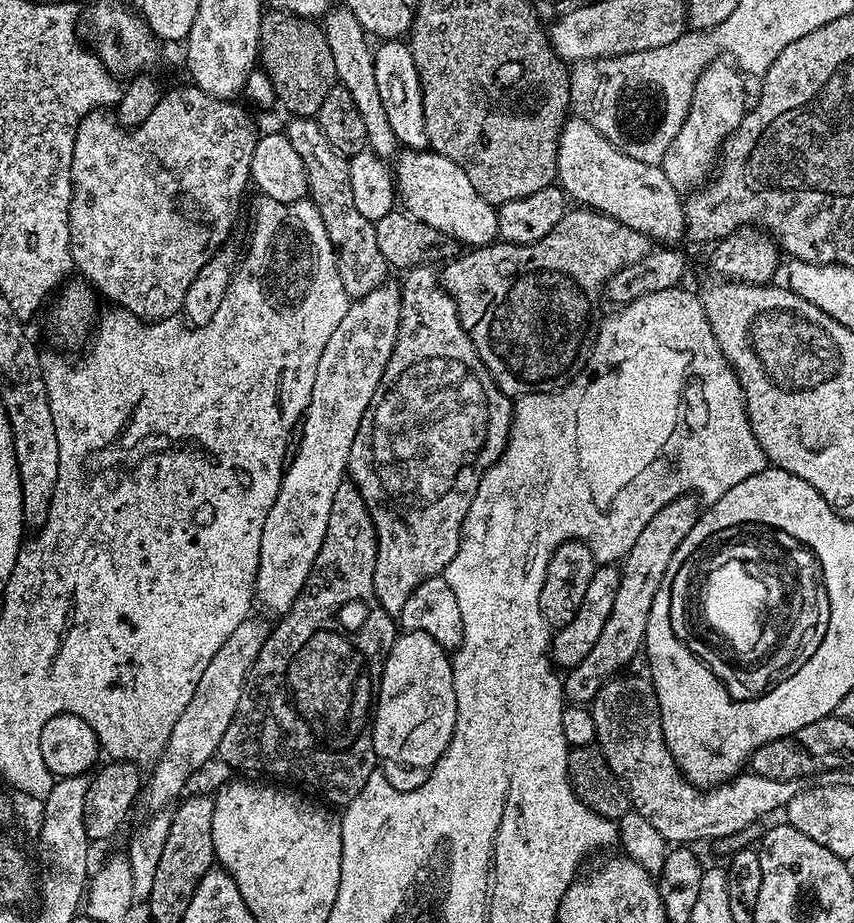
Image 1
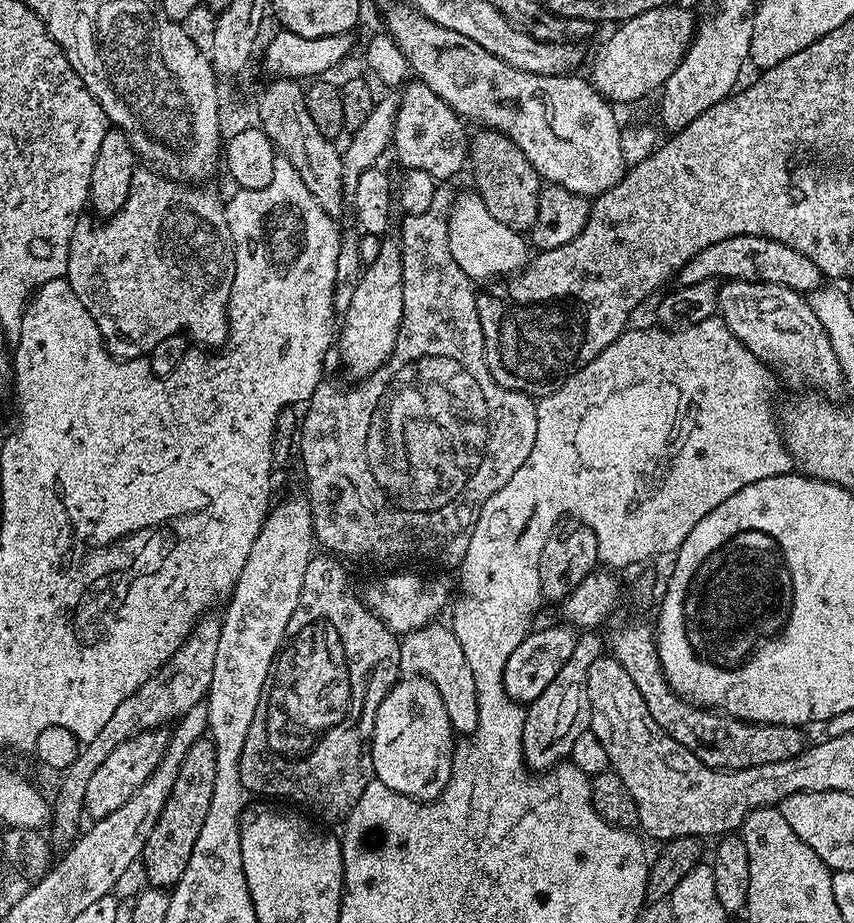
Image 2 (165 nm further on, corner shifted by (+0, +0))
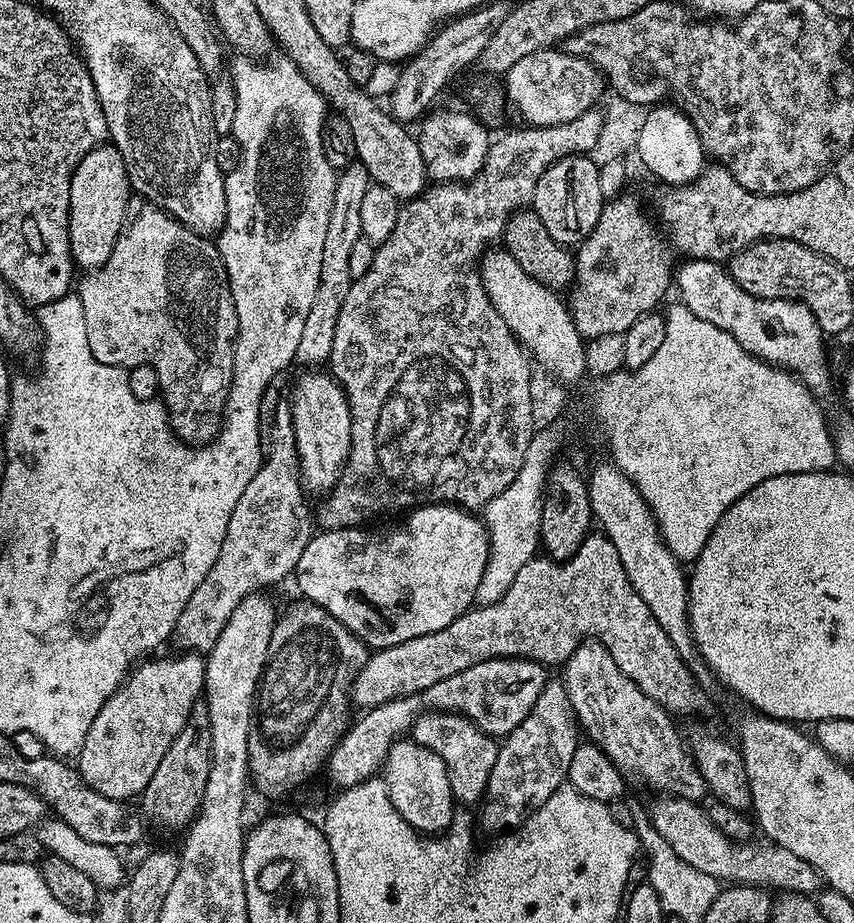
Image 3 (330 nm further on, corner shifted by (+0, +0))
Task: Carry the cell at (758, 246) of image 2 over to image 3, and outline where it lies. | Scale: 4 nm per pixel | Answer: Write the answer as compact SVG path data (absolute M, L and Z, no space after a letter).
M755 240L741 252L734 253L726 267L734 282L738 282L746 294L754 294L754 298L799 300L804 296L804 292L800 292L800 268L832 268L833 264L832 260L793 240Z

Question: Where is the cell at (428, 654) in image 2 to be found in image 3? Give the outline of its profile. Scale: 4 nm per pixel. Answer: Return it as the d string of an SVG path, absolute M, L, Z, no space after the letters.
M429 711L414 720L410 736L413 741L429 748L445 763L449 772L449 786L452 796L461 805L472 804L488 791L488 779L494 769L497 741L484 733L474 721L454 712Z

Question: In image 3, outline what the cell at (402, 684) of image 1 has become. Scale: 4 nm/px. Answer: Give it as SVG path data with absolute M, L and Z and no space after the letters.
M413 740L396 741L388 751L380 774L395 812L408 825L428 836L447 831L456 815L456 801L450 790L449 772L445 763L429 748Z

